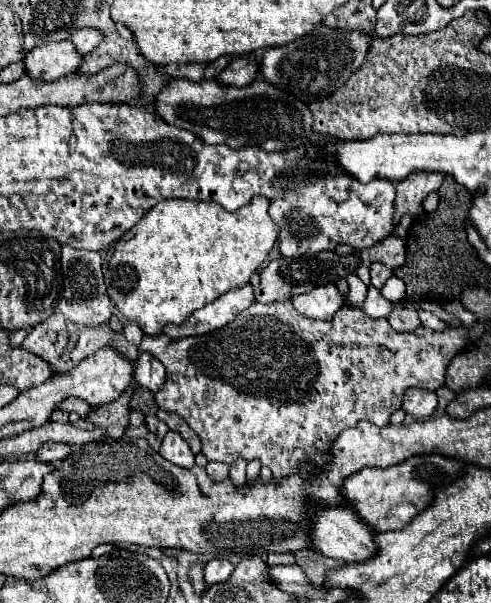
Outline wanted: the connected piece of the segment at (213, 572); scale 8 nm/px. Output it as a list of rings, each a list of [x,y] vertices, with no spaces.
[[[211,559],[205,567],[205,579],[207,579],[207,585],[213,585],[213,583],[221,583],[225,579],[229,579],[229,575],[233,573],[235,565],[229,561],[229,559]]]

